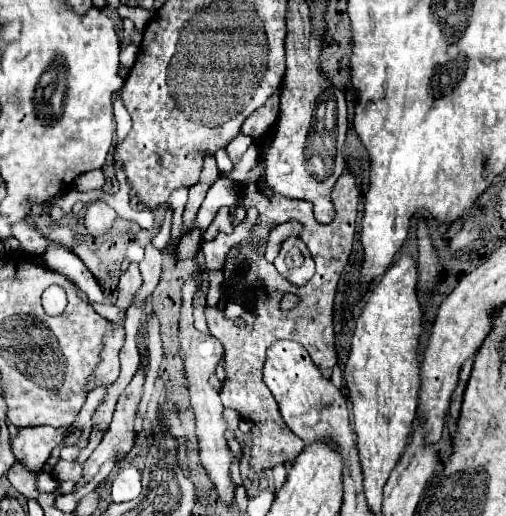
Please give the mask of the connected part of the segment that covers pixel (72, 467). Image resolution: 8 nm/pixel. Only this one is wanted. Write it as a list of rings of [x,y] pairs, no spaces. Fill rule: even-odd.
[[[60,460],[60,462],[52,468],[52,476],[54,476],[58,482],[64,482],[64,480],[78,482],[78,480],[82,478],[82,466],[80,466],[78,462]]]

